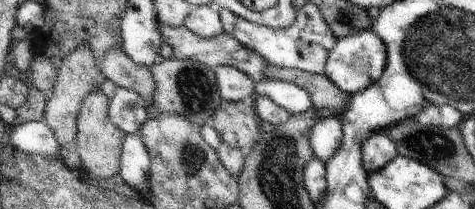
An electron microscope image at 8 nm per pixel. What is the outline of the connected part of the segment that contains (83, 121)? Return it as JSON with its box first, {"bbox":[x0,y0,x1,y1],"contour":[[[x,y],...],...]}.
{"bbox":[74,89,127,179],"contour":[[[101,89],[89,93],[83,100],[78,119],[77,135],[74,148],[81,158],[82,167],[89,173],[91,179],[109,179],[120,173],[121,154],[123,153],[123,141],[127,137],[125,131],[121,131],[111,119],[109,119],[109,102]]]}

